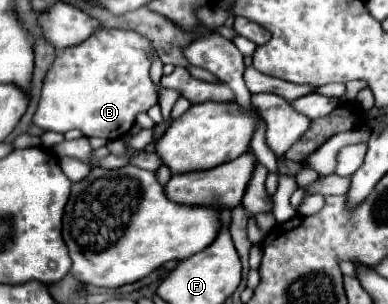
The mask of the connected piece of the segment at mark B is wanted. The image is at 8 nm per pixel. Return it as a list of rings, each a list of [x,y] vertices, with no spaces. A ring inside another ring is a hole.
[[[103,28],[85,42],[63,50],[43,80],[33,124],[61,134],[77,128],[85,136],[99,136],[105,140],[125,136],[133,128],[135,116],[159,102],[159,94],[149,76],[151,52],[153,46],[147,38],[119,28]]]

